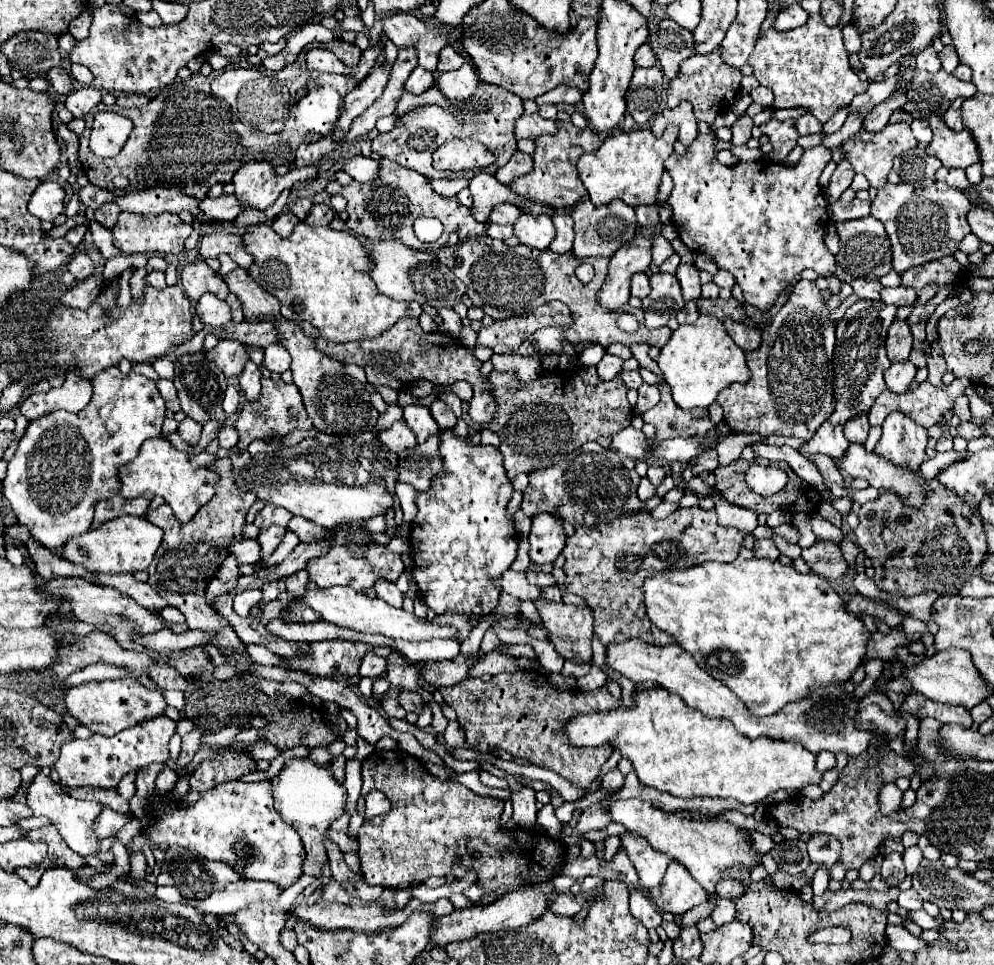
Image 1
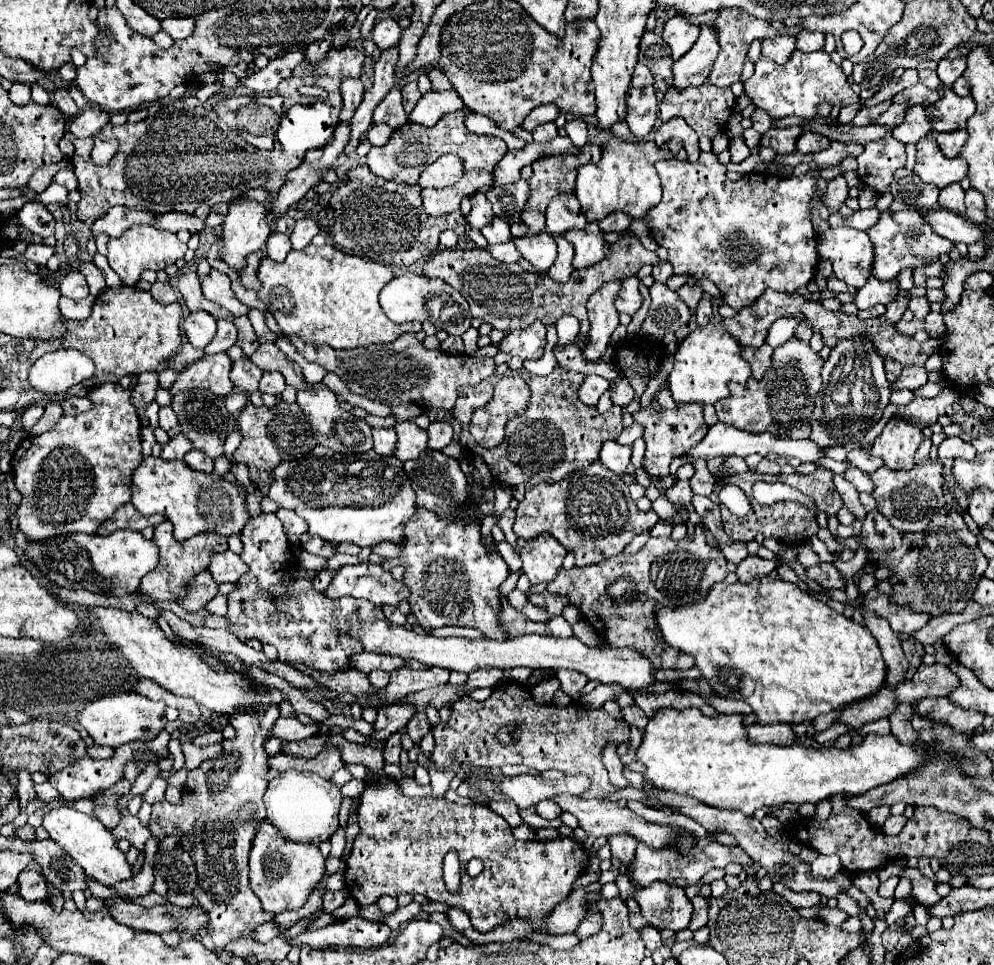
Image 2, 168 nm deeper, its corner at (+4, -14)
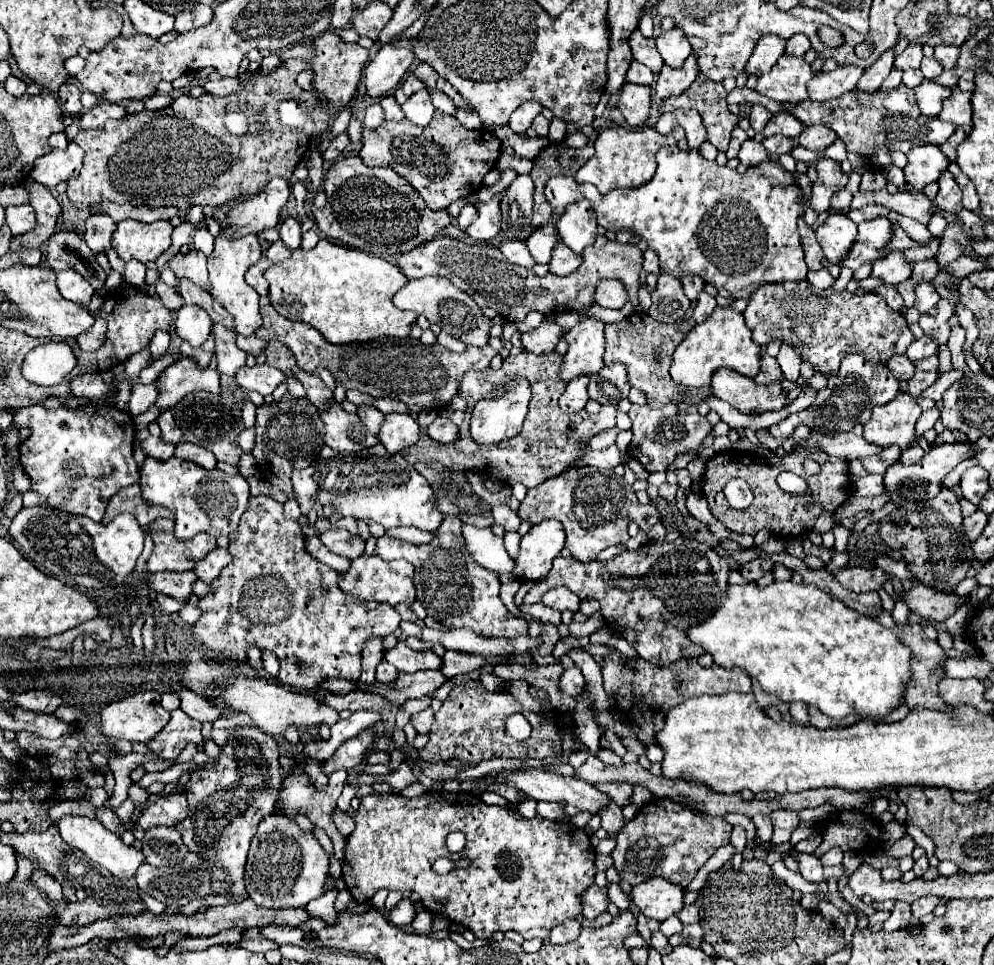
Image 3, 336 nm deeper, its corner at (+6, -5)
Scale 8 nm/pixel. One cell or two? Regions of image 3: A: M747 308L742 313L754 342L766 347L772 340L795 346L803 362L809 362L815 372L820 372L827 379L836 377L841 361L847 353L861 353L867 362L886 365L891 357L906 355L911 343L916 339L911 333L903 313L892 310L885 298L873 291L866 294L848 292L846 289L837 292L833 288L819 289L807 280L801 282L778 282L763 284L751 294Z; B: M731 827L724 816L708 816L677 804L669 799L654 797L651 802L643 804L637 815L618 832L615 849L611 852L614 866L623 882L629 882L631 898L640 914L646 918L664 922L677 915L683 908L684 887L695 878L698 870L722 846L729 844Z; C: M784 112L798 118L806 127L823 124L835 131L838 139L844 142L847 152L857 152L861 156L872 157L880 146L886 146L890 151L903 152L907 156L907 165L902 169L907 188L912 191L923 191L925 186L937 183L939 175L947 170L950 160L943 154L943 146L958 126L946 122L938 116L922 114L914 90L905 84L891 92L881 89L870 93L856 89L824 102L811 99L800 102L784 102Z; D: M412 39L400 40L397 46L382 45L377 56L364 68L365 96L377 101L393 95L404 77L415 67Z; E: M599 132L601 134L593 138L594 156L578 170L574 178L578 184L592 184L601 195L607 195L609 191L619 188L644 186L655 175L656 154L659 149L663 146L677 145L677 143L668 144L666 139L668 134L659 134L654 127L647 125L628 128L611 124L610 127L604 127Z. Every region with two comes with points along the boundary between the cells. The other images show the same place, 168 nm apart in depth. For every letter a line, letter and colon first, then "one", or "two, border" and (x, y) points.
A: one
B: two, border (632, 886), (649, 877), (658, 876), (683, 887)
C: two, border (939, 147), (934, 144), (914, 145), (906, 154)
D: one
E: one

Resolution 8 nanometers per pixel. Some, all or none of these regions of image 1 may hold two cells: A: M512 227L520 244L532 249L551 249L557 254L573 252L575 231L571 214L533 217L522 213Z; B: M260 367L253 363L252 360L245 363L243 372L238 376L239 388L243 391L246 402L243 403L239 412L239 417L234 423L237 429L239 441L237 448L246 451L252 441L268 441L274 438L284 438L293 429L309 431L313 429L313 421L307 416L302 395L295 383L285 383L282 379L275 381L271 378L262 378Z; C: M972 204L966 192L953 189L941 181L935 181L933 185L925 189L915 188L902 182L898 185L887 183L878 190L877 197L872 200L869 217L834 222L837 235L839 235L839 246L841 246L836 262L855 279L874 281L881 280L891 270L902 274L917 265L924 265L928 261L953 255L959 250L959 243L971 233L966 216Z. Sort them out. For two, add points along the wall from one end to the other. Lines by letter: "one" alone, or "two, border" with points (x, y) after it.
A: two, border (552, 217), (555, 235), (549, 243), (549, 248)
B: two, border (262, 378), (260, 380), (259, 397), (253, 401), (247, 401)
C: two, border (870, 215), (878, 218), (885, 229), (890, 243), (892, 269)

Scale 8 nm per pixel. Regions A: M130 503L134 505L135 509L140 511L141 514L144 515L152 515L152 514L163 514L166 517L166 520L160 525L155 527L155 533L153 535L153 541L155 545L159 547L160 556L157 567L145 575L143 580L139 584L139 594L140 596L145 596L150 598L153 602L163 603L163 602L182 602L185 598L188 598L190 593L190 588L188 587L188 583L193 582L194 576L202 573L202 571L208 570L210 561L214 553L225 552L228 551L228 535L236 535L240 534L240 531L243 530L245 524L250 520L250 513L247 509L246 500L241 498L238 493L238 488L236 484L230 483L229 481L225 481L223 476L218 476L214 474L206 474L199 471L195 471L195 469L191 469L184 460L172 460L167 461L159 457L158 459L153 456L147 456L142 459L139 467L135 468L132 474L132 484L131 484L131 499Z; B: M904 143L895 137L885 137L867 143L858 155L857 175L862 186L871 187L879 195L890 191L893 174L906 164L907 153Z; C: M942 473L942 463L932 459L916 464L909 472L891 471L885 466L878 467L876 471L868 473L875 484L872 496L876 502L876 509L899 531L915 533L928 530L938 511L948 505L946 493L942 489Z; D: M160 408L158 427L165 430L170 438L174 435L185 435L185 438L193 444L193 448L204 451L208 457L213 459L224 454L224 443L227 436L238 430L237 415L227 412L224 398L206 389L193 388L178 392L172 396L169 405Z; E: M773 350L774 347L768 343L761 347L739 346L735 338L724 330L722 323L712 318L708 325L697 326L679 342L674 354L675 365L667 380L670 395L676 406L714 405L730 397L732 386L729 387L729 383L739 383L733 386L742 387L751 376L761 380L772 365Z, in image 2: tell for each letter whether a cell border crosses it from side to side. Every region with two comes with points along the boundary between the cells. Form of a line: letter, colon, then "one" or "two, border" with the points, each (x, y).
A: two, border (166, 520), (173, 528), (173, 536), (180, 541), (206, 530), (215, 531), (226, 537)
B: one
C: one
D: two, border (170, 403), (177, 418), (181, 433)
E: two, border (742, 346), (740, 348), (740, 356), (750, 367), (752, 375)

